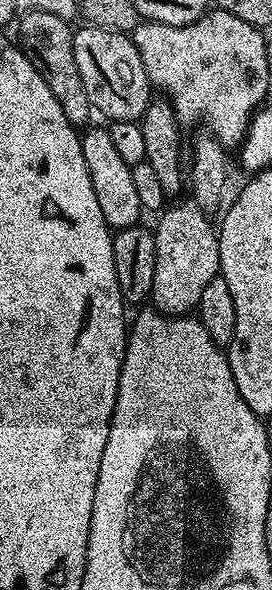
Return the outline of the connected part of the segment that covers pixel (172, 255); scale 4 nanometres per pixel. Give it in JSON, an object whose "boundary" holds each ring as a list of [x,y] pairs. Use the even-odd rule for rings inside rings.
{"boundary":[[[185,200],[174,203],[179,205],[171,204],[157,218],[158,226],[152,229],[155,239],[155,278],[149,300],[164,317],[193,314],[200,303],[200,295],[204,295],[204,287],[208,287],[208,283],[212,283],[212,279],[220,273],[220,247],[215,222],[206,218],[209,217],[207,210],[201,209],[193,200]]]}

